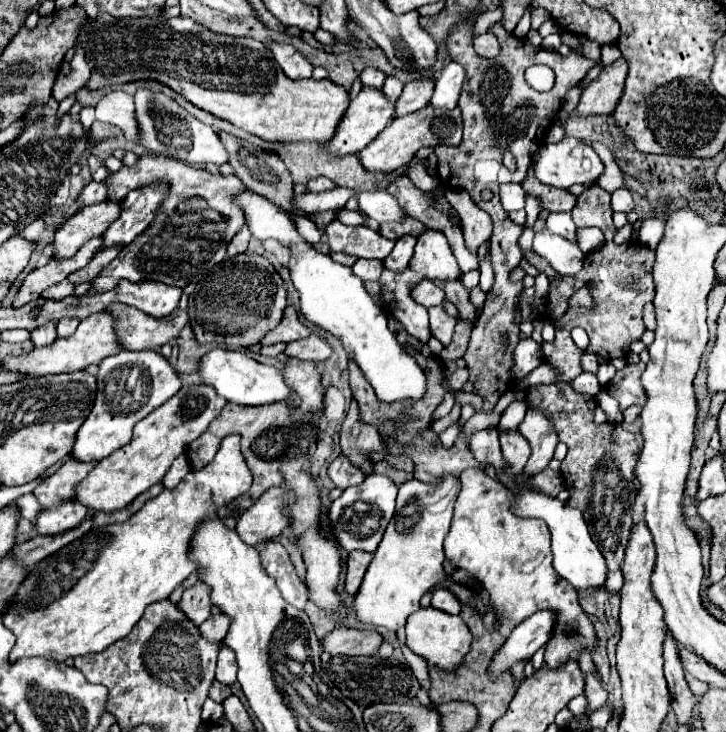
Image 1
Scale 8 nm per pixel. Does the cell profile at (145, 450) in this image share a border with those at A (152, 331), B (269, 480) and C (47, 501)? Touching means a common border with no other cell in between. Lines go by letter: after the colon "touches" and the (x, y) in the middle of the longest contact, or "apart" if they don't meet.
A: apart
B: touches (207, 427)
C: touches (82, 478)

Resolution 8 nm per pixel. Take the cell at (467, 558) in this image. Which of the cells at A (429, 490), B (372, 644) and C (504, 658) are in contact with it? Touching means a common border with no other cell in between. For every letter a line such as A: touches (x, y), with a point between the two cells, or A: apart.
A: touches (451, 518)
B: apart
C: touches (531, 615)

